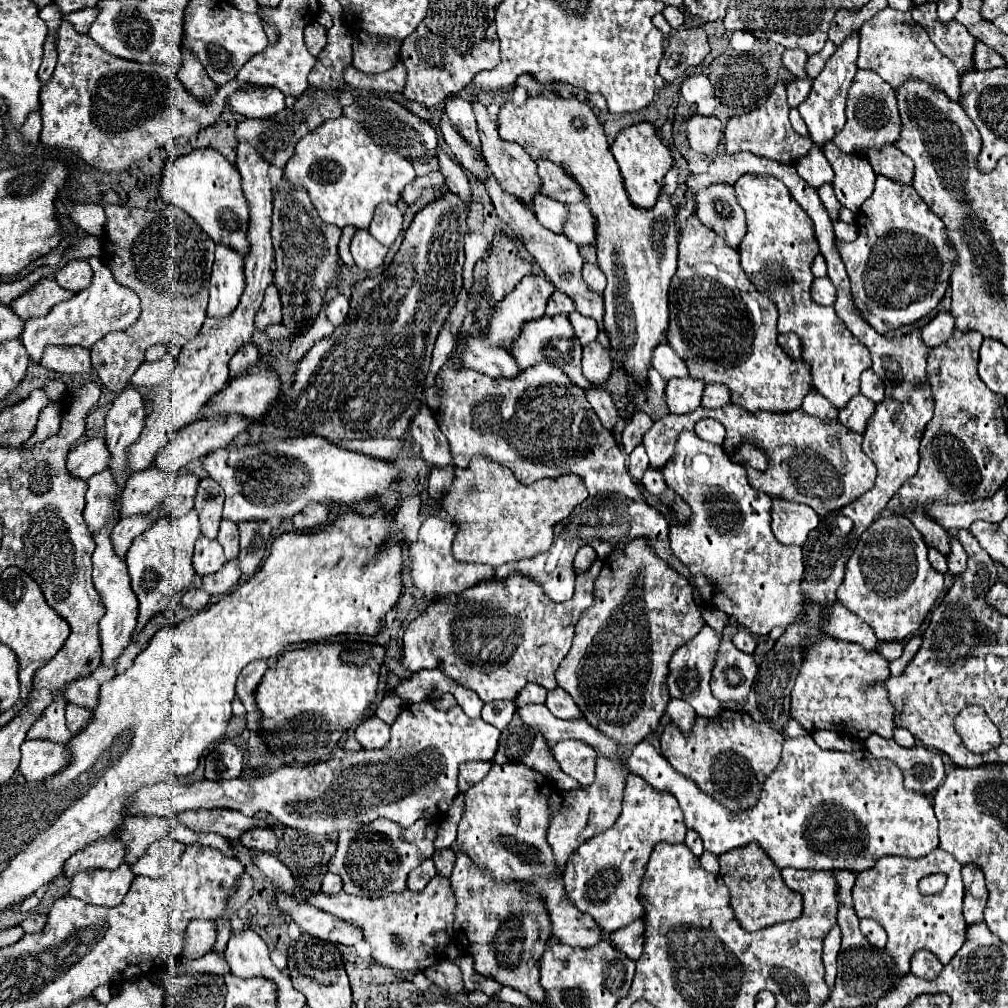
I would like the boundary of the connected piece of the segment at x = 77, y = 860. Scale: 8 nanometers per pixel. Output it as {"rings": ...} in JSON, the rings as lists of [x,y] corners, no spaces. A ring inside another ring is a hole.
{"rings":[[[106,837],[76,851],[64,865],[64,873],[70,879],[80,869],[116,869],[124,863],[124,841],[120,837]]]}

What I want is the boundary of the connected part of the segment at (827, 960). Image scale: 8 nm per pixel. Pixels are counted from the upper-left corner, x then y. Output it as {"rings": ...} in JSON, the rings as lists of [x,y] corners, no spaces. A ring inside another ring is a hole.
{"rings":[[[834,925],[830,933],[824,939],[824,967],[826,967],[826,985],[832,989],[834,987],[834,977],[836,977],[836,955],[840,951],[840,929]]]}

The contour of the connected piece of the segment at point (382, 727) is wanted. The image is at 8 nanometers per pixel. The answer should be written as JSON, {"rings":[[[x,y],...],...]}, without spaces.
{"rings":[[[376,715],[366,719],[368,723],[360,723],[354,731],[354,737],[364,749],[382,749],[390,741],[390,725],[380,721]]]}

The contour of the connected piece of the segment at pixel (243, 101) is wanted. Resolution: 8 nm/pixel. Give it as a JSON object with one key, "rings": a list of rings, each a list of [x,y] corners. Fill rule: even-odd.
{"rings":[[[274,87],[246,89],[230,97],[230,107],[252,119],[272,119],[284,109],[284,95]]]}

